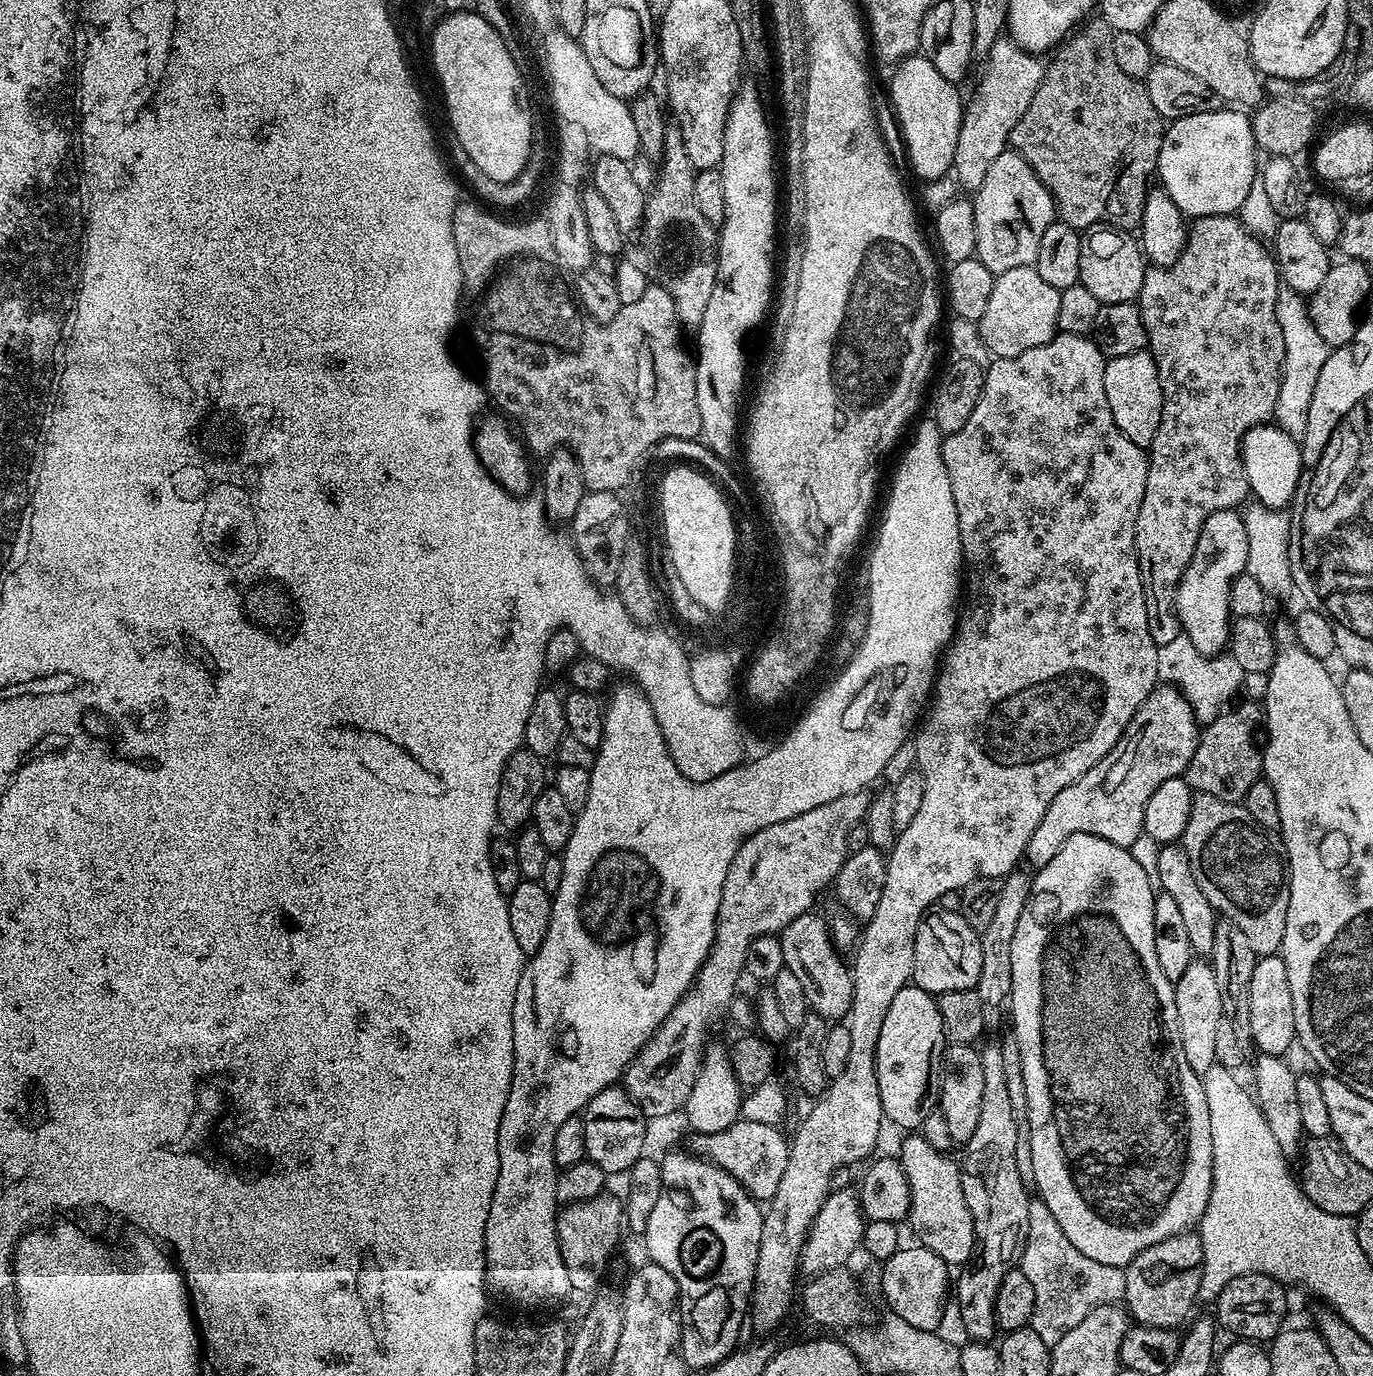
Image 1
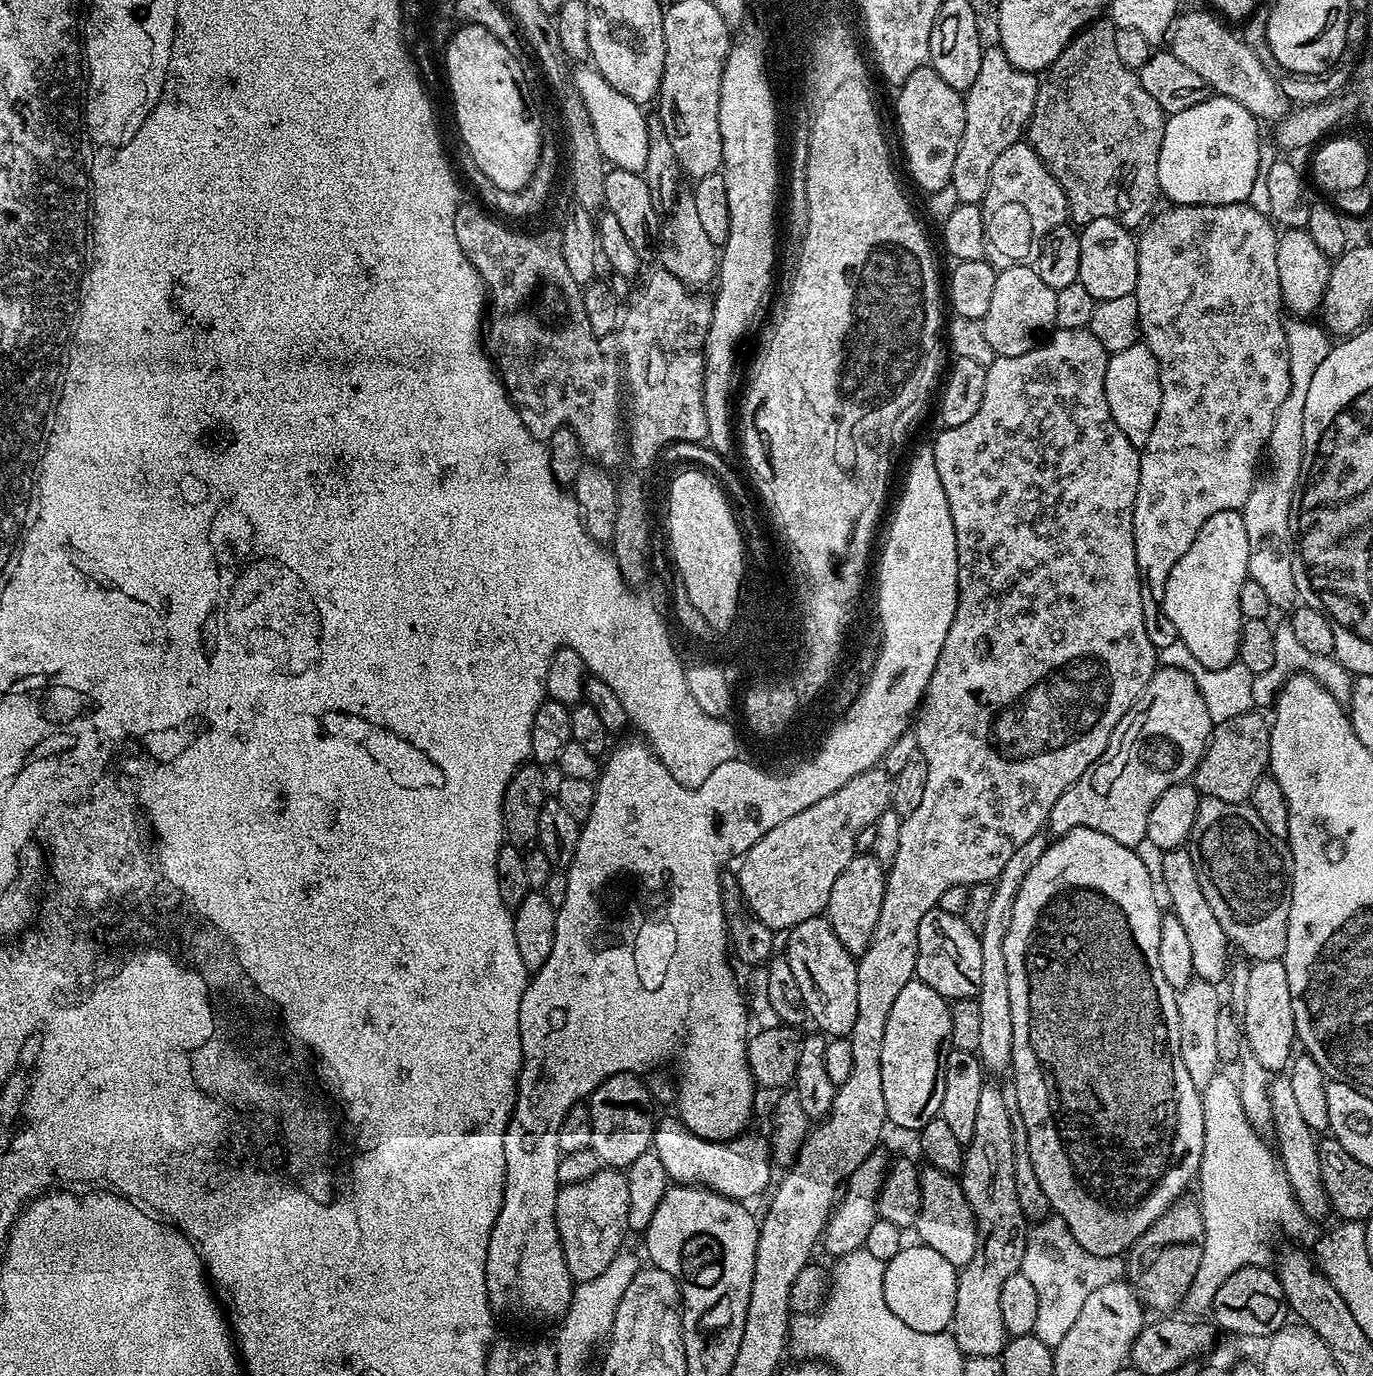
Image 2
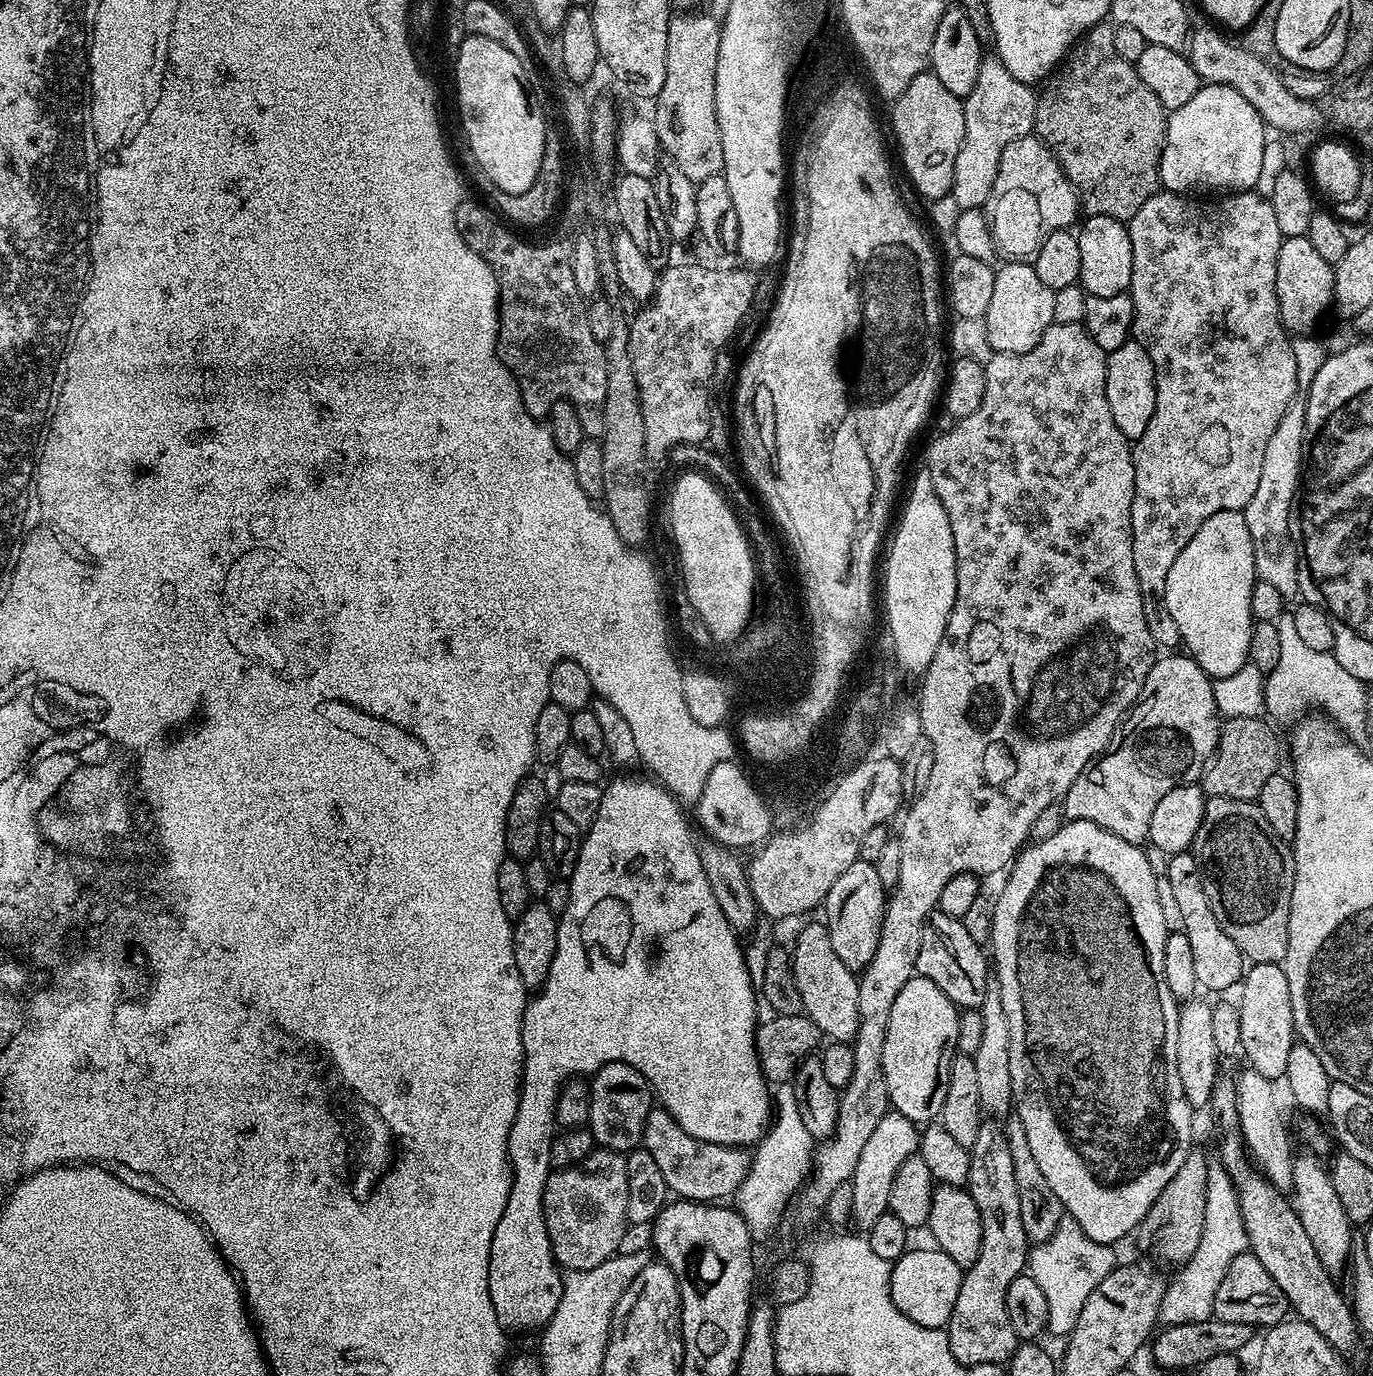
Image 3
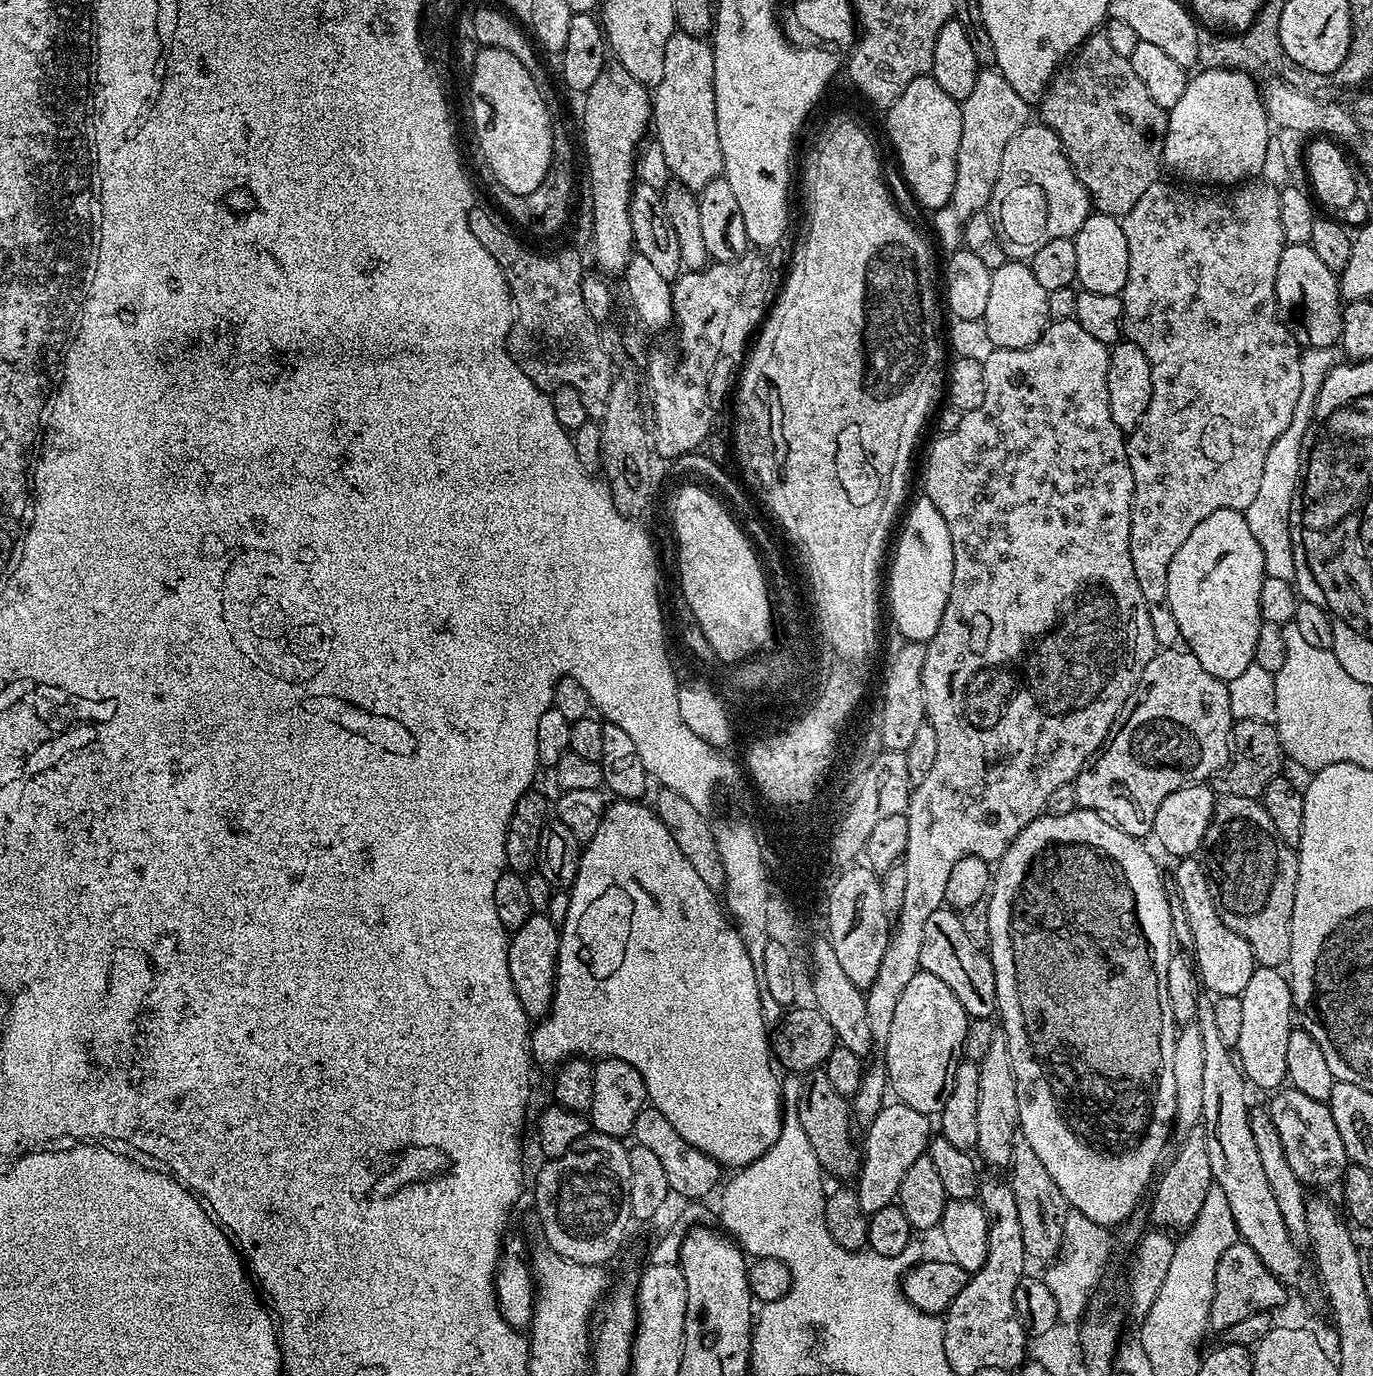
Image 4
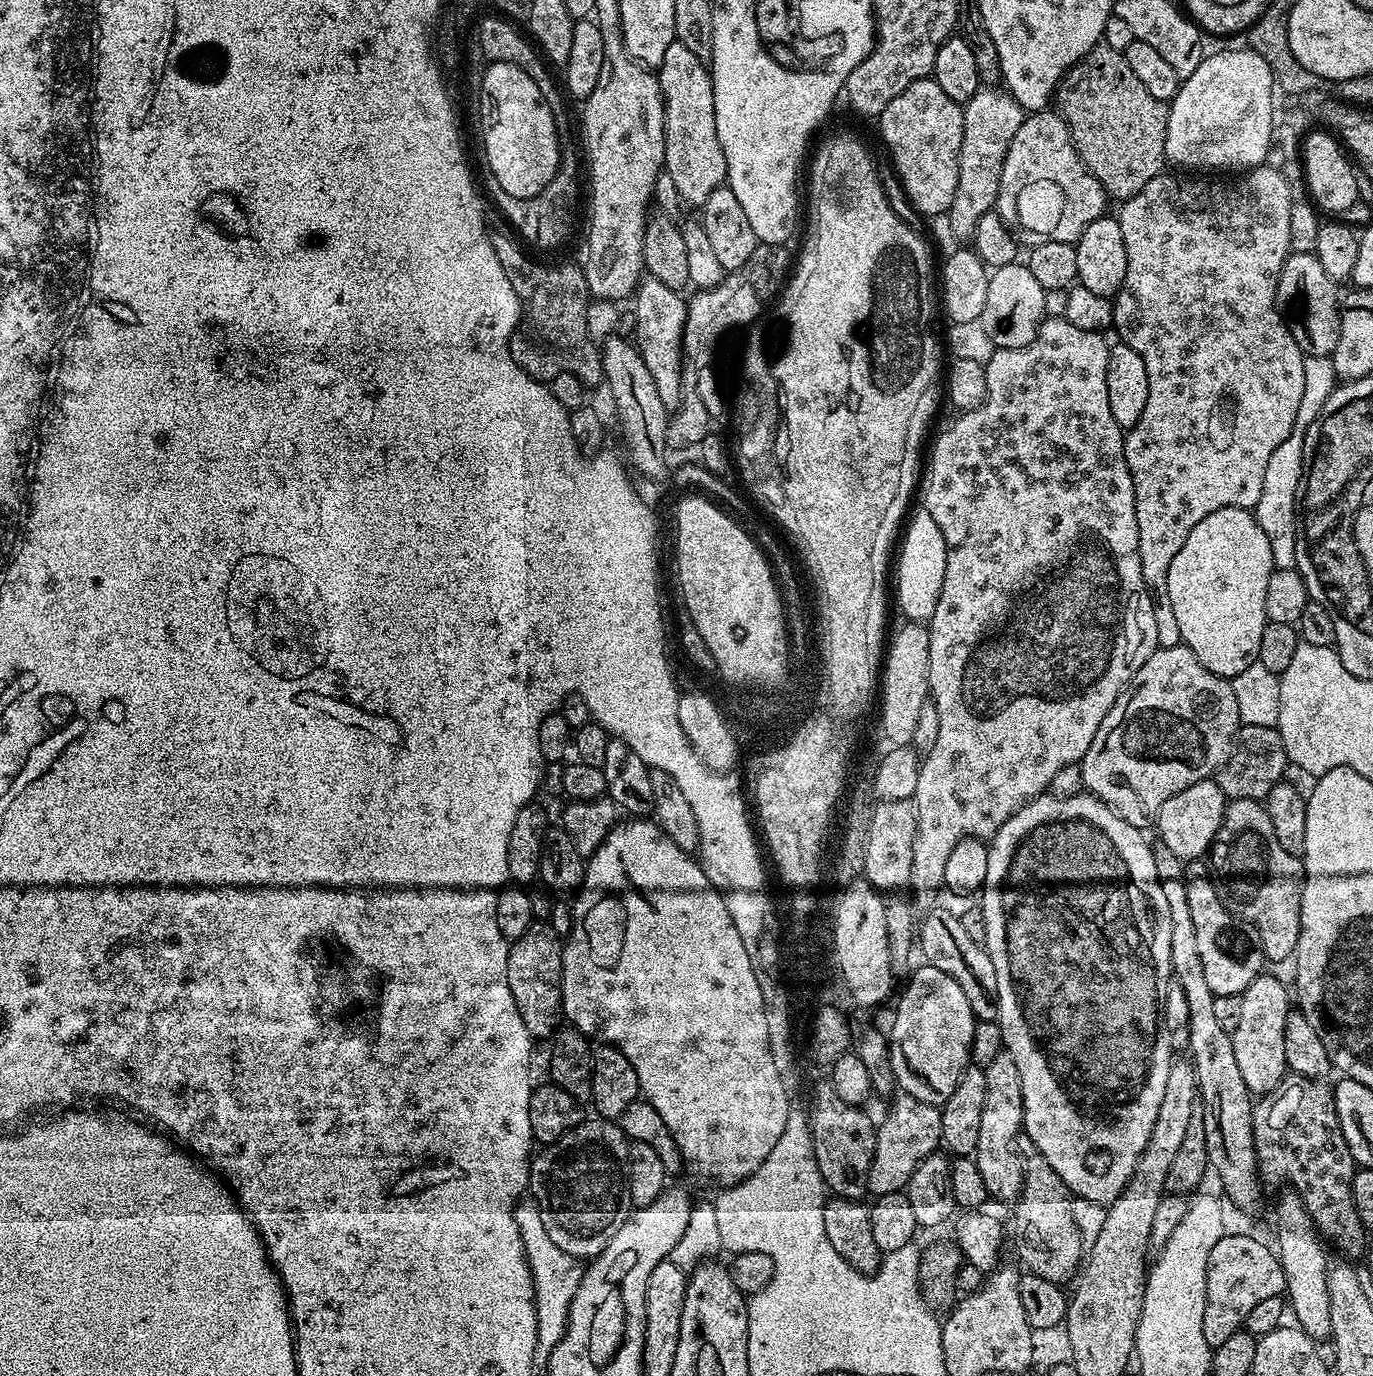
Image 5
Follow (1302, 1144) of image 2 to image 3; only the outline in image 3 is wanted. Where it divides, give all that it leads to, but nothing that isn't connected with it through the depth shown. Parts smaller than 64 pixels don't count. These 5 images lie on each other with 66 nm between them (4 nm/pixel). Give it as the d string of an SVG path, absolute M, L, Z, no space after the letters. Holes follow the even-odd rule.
M1297 1155L1293 1162L1293 1186L1290 1191L1290 1203L1296 1210L1298 1222L1302 1222L1302 1230L1310 1237L1314 1251L1318 1253L1318 1262L1328 1269L1333 1278L1349 1267L1352 1259L1352 1241L1354 1226L1346 1218L1346 1210L1342 1210L1342 1202L1338 1202L1338 1193L1334 1190L1329 1169L1319 1164L1317 1157Z

